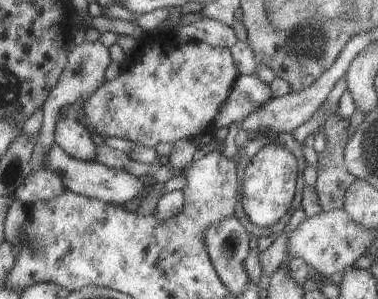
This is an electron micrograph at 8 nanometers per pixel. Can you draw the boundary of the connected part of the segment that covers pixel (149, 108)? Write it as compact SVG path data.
M156 30L140 35L141 46L127 65L119 67L116 78L109 80L86 104L84 124L95 135L121 137L144 147L159 143L175 143L179 139L191 139L207 134L214 127L215 117L229 99L233 83L237 79L238 66L230 48L211 47L199 41L177 43L166 30Z

